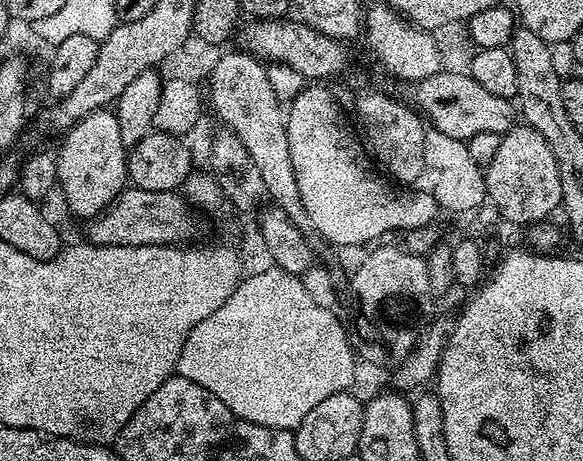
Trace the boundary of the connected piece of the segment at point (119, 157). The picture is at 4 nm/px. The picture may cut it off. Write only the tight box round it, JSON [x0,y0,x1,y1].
[56,108,128,218]

